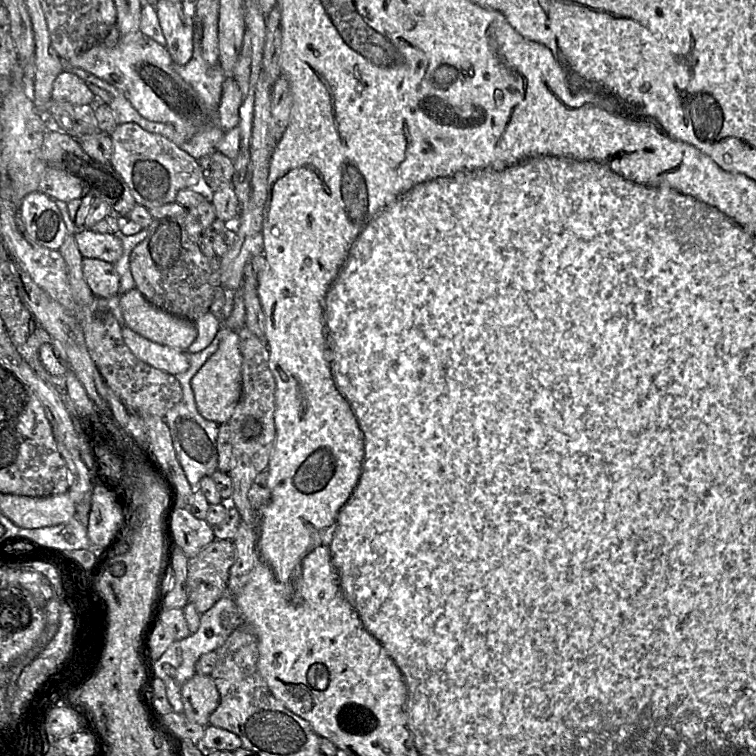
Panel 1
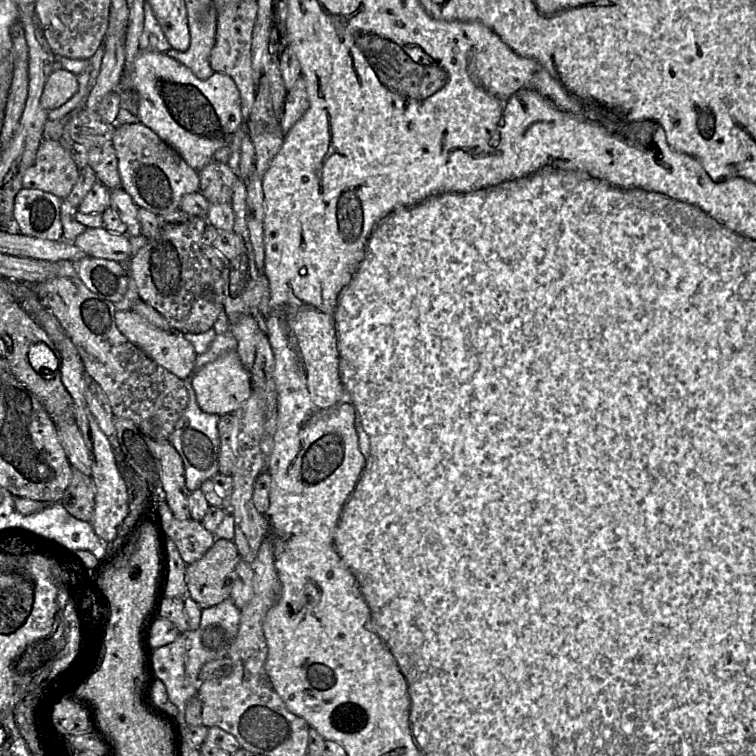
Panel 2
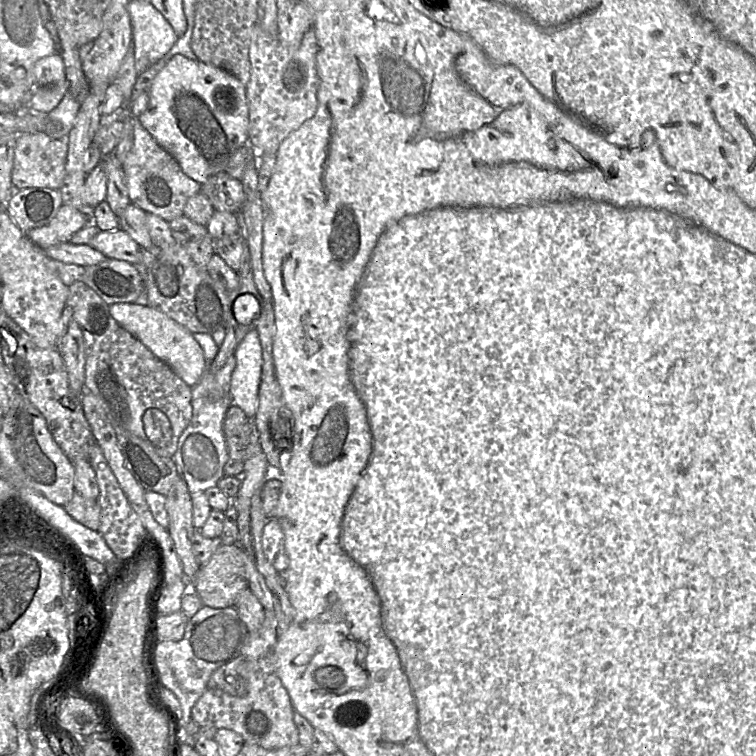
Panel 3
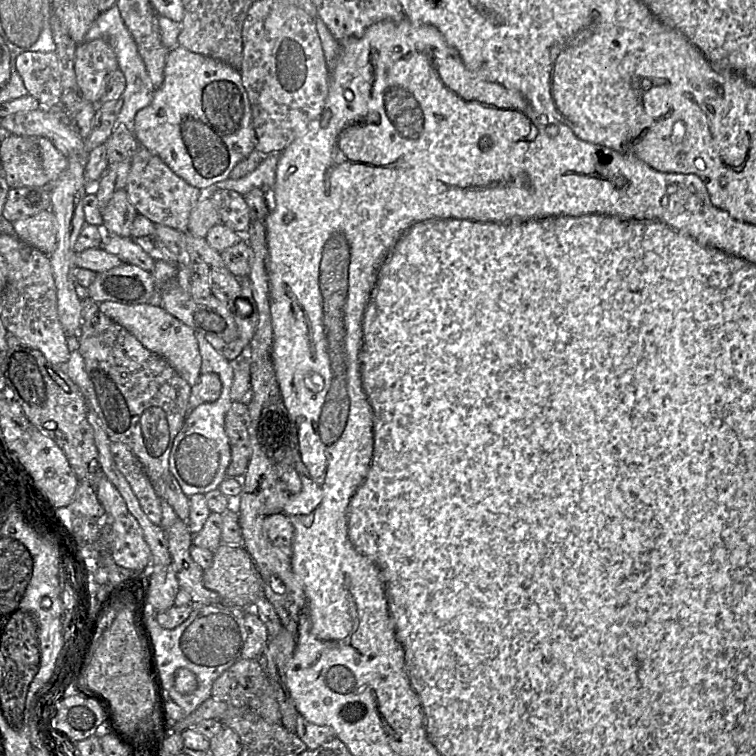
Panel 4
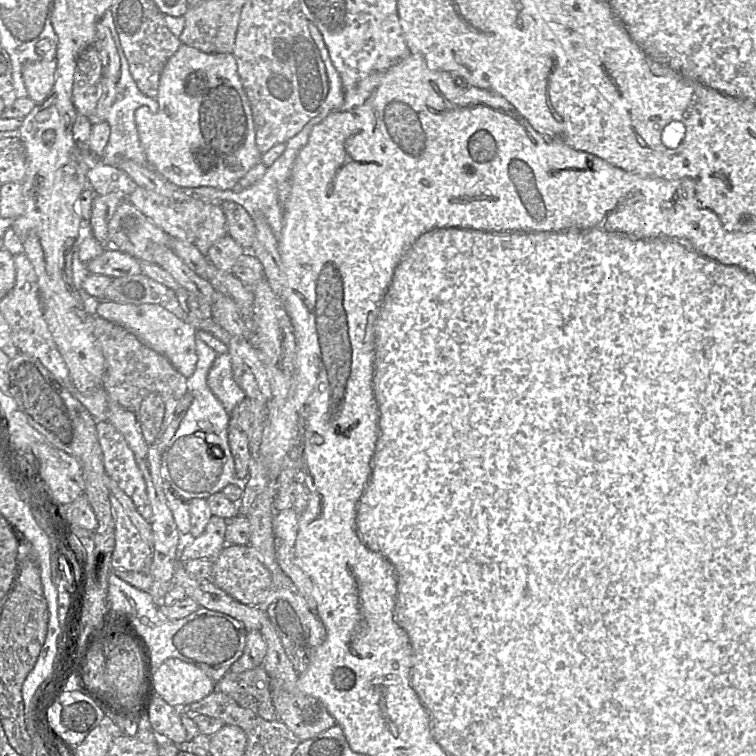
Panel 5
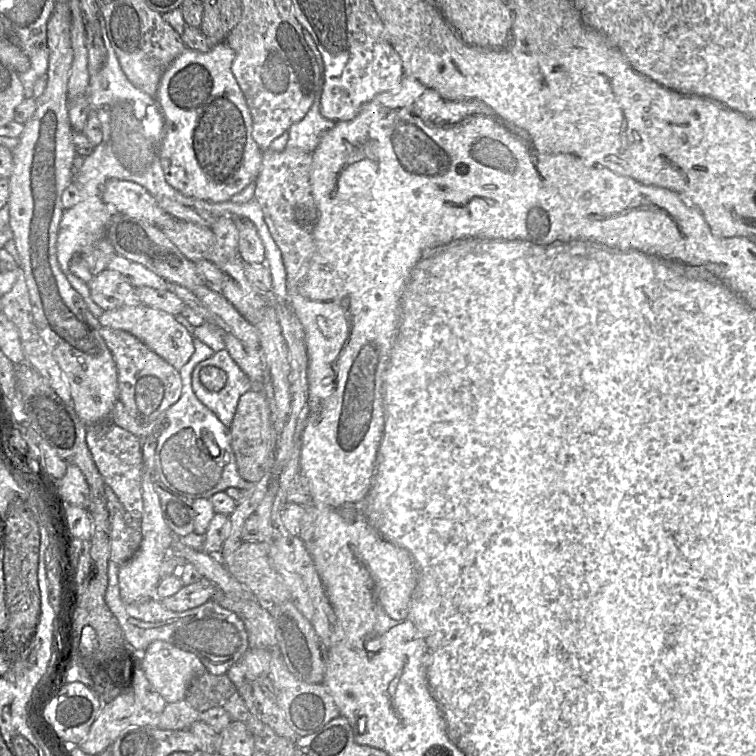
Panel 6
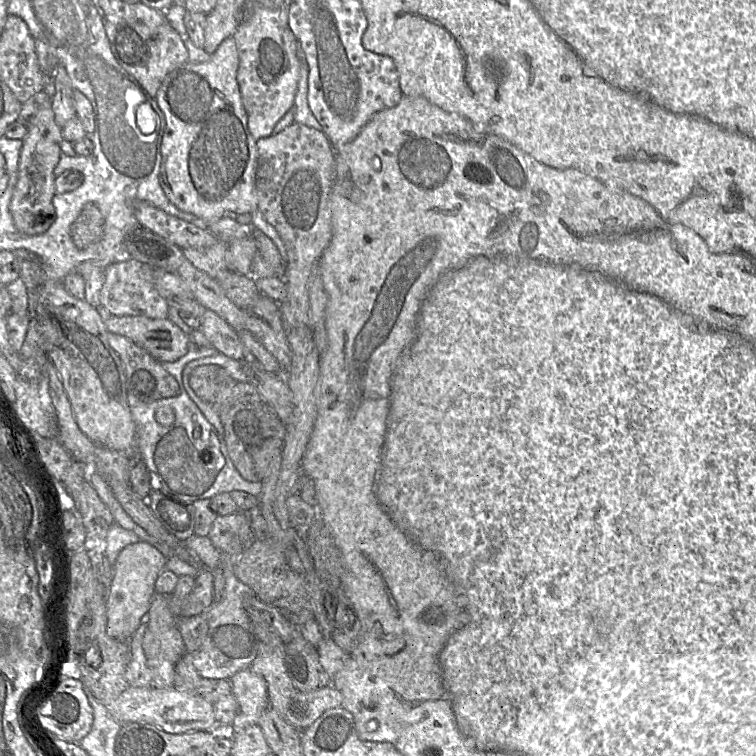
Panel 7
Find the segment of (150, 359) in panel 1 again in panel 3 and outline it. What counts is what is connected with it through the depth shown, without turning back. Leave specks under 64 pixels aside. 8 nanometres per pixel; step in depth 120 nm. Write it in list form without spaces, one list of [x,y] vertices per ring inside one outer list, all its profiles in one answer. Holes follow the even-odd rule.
[[[115,303],[109,311],[117,323],[140,340],[158,359],[167,364],[188,386],[197,384],[208,369],[203,350],[186,327],[151,306],[135,303]]]

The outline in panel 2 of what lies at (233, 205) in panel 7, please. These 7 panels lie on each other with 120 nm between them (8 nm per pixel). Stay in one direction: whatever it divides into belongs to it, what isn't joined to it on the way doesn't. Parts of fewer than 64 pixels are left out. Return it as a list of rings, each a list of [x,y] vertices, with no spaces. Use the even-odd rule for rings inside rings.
[[[140,51],[134,62],[131,82],[139,98],[137,116],[140,121],[175,149],[186,163],[198,172],[214,161],[214,153],[218,149],[229,147],[236,133],[245,125],[238,88],[226,74],[214,72],[208,79],[201,80],[188,67],[165,53]]]

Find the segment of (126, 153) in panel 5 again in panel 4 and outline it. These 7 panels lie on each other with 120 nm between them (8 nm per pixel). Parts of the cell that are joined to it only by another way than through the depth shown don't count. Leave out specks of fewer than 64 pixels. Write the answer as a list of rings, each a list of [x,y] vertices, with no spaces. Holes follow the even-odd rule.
[[[116,5],[98,16],[92,27],[86,33],[84,42],[96,39],[106,39],[109,42],[117,56],[119,68],[126,79],[126,88],[121,97],[123,99],[123,105],[117,116],[116,125],[124,125],[134,134],[135,116],[139,110],[144,109],[152,102],[155,90],[147,73],[145,63],[138,52],[137,44],[126,28]]]

